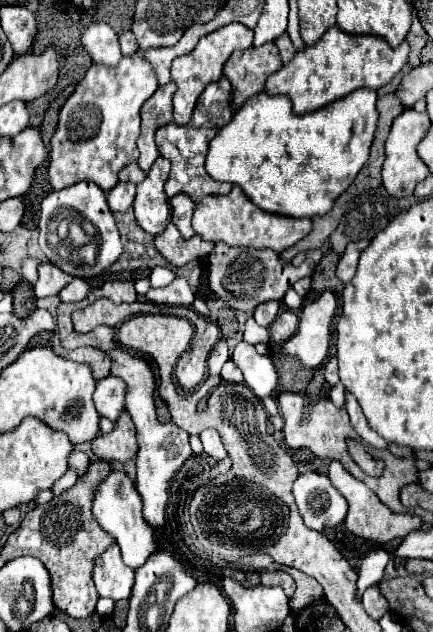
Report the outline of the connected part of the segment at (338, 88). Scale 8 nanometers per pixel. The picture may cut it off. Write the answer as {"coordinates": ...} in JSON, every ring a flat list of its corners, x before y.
{"coordinates":[[331,27,315,45,309,45,301,51,295,53,295,57,283,65,277,73,273,73,265,85,265,91,269,95,287,95,293,101,293,113,303,115,303,113,311,113,321,109,323,105,329,105,345,95,349,95,351,91,359,89,359,87,367,87,367,89,381,89,383,85,387,85,405,65,407,65,407,55,409,55,409,45,407,41,403,41,399,47,389,47,385,39,375,37,375,35,347,35,343,33,339,27]]}

